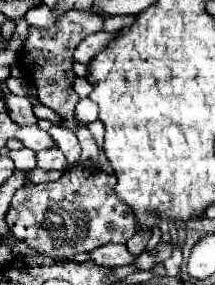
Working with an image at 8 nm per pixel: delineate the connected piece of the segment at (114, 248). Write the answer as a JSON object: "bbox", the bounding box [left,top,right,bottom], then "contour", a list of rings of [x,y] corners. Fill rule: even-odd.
{"bbox":[91,243,135,267],"contour":[[[107,243],[91,251],[91,261],[101,267],[119,267],[119,265],[131,265],[135,261],[135,255],[123,243]]]}

